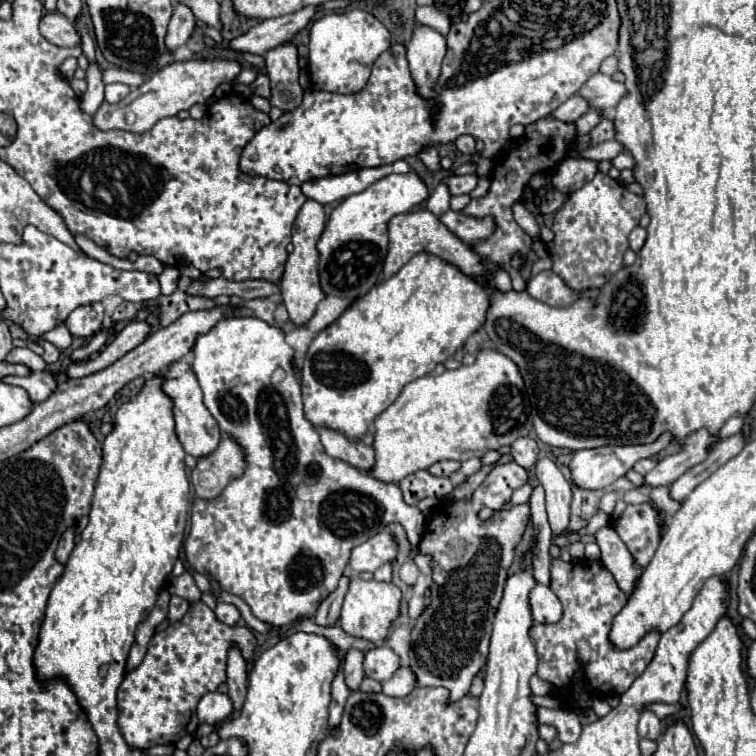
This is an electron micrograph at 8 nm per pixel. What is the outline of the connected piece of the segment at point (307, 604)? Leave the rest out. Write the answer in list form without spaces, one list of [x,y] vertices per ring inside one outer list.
[[[234,315],[220,319],[208,333],[198,335],[192,353],[192,369],[202,387],[204,405],[218,421],[222,433],[244,447],[248,469],[218,499],[194,501],[192,529],[186,539],[186,561],[190,569],[206,577],[212,575],[224,591],[242,597],[260,621],[282,629],[300,619],[312,619],[322,599],[338,589],[352,547],[374,537],[386,525],[400,523],[410,543],[420,543],[426,529],[426,515],[404,501],[398,485],[370,479],[360,469],[326,455],[318,429],[304,415],[300,383],[290,363],[294,349],[284,341],[284,333],[278,327],[256,317]]]

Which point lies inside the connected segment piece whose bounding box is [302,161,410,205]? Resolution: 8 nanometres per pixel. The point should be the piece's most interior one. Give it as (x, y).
(328, 189)

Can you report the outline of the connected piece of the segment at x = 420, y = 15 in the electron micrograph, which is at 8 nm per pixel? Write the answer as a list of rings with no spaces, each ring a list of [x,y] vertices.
[[[422,5],[416,9],[416,21],[420,25],[428,25],[428,27],[434,27],[436,31],[440,31],[442,35],[448,33],[448,25],[450,25],[450,19],[446,15],[442,15],[434,5]]]

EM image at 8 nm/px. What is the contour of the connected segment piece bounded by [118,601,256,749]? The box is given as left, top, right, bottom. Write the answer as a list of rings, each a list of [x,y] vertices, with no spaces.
[[[202,601],[192,603],[190,611],[188,611],[180,621],[174,621],[168,629],[158,631],[158,633],[152,637],[150,645],[148,645],[148,653],[146,653],[144,661],[142,661],[136,669],[132,669],[132,671],[128,671],[128,673],[126,673],[126,677],[124,677],[124,681],[122,681],[120,689],[118,689],[118,725],[120,725],[120,731],[122,731],[124,739],[126,739],[126,743],[128,743],[130,747],[136,747],[136,749],[150,749],[150,747],[154,747],[154,745],[174,745],[174,743],[176,743],[176,741],[180,741],[184,735],[194,735],[194,733],[196,733],[196,729],[198,729],[198,717],[196,717],[196,705],[198,705],[198,699],[200,699],[204,693],[216,691],[216,689],[218,689],[218,685],[226,681],[226,651],[228,651],[228,647],[234,644],[240,647],[242,655],[246,661],[252,659],[254,645],[256,645],[256,639],[254,639],[252,631],[250,631],[248,627],[230,627],[230,625],[220,623],[220,621],[216,619],[214,611],[212,611],[212,609],[208,609]]]

